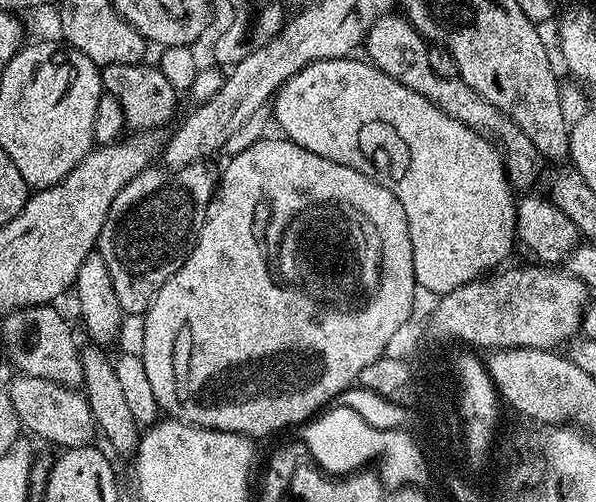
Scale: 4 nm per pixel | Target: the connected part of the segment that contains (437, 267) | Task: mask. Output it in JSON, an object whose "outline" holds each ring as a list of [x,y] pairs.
{"outline":[[[344,58],[342,60],[318,60],[309,66],[305,66],[293,78],[289,78],[283,87],[273,97],[275,106],[275,120],[286,139],[291,140],[297,146],[309,150],[321,158],[332,160],[341,166],[351,167],[355,171],[368,176],[379,184],[383,184],[395,196],[398,196],[403,207],[402,219],[407,220],[407,232],[411,235],[409,247],[413,254],[413,266],[415,267],[415,283],[420,289],[427,292],[444,294],[455,288],[467,284],[472,280],[478,280],[484,274],[498,269],[511,252],[511,247],[516,247],[517,237],[515,235],[515,205],[516,197],[513,195],[513,187],[507,180],[507,169],[503,163],[503,157],[496,145],[488,137],[482,136],[480,132],[474,132],[469,126],[454,120],[449,114],[442,112],[433,102],[426,100],[421,94],[409,90],[409,86],[401,86],[389,74],[385,74],[380,68],[366,59]]]}

